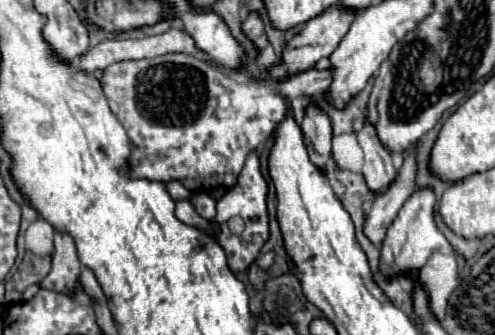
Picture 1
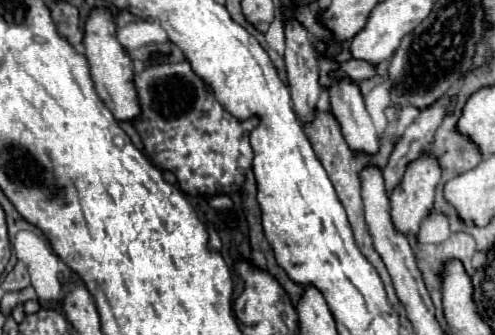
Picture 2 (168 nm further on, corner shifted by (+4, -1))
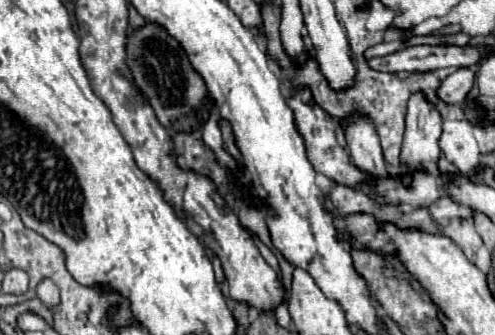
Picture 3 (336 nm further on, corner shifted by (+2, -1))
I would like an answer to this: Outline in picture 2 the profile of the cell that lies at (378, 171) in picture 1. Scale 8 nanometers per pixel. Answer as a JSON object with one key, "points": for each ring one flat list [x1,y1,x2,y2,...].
{"points":[[321,60,321,74,319,74,319,80,321,84,329,84,329,100,331,100,331,110,333,110,333,116,337,118,339,126,341,126,341,132,343,132,343,138,345,142,351,146,353,154,377,154,379,152,379,136,375,132,375,126,371,122,371,116,363,104,363,96,357,88,357,84,353,84,351,80,331,80,327,74,331,70,335,70,339,64,335,60]]}

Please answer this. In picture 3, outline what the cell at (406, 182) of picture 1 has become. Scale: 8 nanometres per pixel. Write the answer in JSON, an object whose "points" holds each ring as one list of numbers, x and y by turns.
{"points":[[457,68,441,82,437,96,449,104,461,104,465,102,469,90,473,88,473,78,475,78,475,72,471,68]]}

